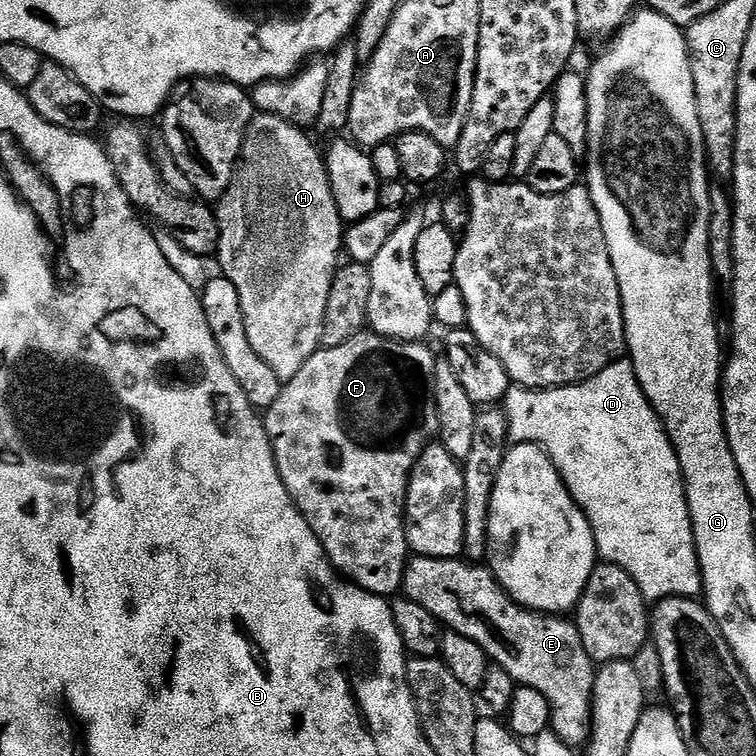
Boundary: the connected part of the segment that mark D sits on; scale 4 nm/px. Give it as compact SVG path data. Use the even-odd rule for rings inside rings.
M621 358L609 366L606 372L600 372L594 378L584 380L580 384L568 384L565 388L545 388L533 390L519 386L509 387L506 397L506 411L508 414L508 435L513 441L522 444L539 444L547 452L554 466L560 471L560 476L568 488L568 493L575 498L576 505L588 515L588 521L592 527L592 533L596 539L596 555L605 564L617 564L624 569L629 577L640 588L645 601L659 602L668 600L672 596L687 596L696 598L701 595L704 579L700 577L700 563L696 553L696 539L692 529L692 519L688 509L688 501L684 494L684 475L678 462L678 454L672 448L672 442L668 439L668 433L664 431L660 417L657 416L652 405L646 402L644 391L640 389L640 383L636 377L636 371L631 359Z

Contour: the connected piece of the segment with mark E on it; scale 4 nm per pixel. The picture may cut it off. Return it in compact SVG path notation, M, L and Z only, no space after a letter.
M413 555L409 559L408 567L404 569L402 592L405 597L425 607L445 629L478 642L489 661L495 667L504 670L517 685L538 690L538 694L546 698L548 709L552 711L551 731L556 732L562 743L578 746L589 739L592 727L592 691L596 685L598 668L586 654L580 631L571 619L560 614L533 612L523 604L516 603L496 580L491 567L480 562L469 562L464 558L439 560Z

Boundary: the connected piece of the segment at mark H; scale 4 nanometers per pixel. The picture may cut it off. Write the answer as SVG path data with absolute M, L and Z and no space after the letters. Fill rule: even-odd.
M256 114L253 115L252 121L250 122L248 133L251 135L251 139L248 140L248 149L245 150L248 154L248 164L238 164L238 166L246 170L244 174L252 174L252 176L246 178L242 174L236 174L233 177L231 187L217 201L218 206L216 205L214 211L219 222L220 236L216 259L218 258L220 264L219 271L221 275L234 282L236 293L240 295L240 316L242 317L242 321L244 320L242 332L243 335L247 336L253 353L259 356L260 359L265 360L274 369L280 381L287 382L294 378L294 374L298 374L298 370L302 370L302 366L306 361L321 347L320 339L322 338L322 330L324 329L324 315L326 314L326 306L330 298L332 279L336 276L336 269L342 260L340 252L342 256L342 245L346 240L346 224L345 221L340 219L340 211L334 202L334 194L328 181L328 166L325 157L322 155L321 149L319 152L308 141L309 133L307 131L301 130L296 125L286 122L277 116ZM254 174L260 176L260 184L256 184L256 180L254 180L256 176ZM256 192L262 192L264 194L264 206L262 206L260 194L256 194Z

